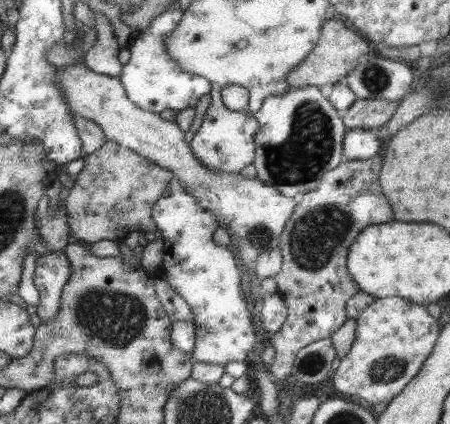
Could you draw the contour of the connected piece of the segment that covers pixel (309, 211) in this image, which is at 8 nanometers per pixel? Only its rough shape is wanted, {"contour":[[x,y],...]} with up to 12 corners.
{"contour":[[345,159],[297,198],[273,278],[276,385],[348,321],[362,227],[392,221],[382,159]]}

